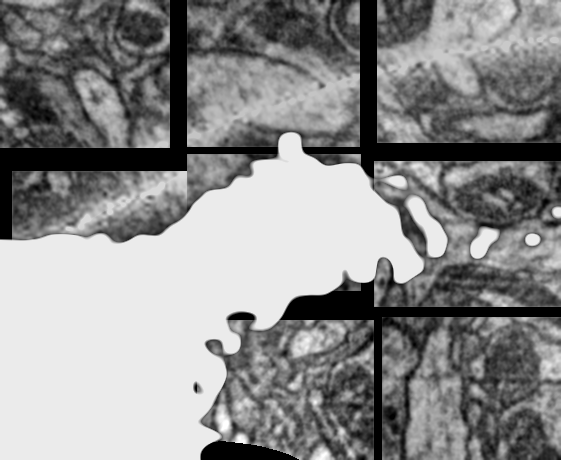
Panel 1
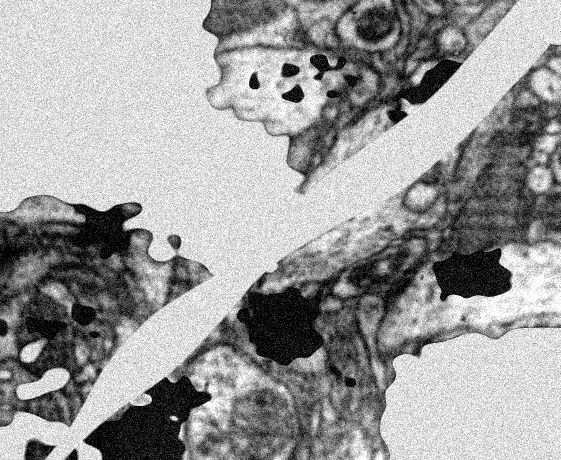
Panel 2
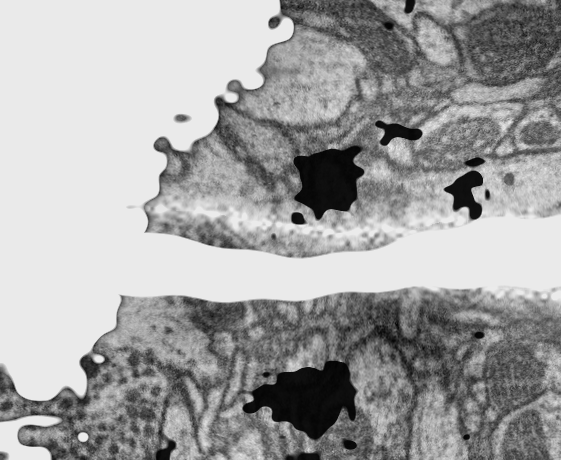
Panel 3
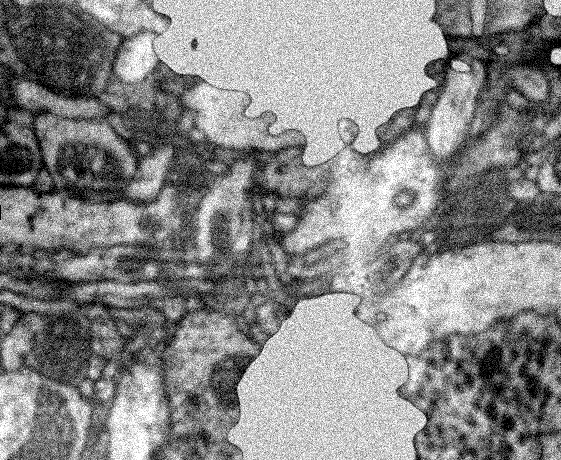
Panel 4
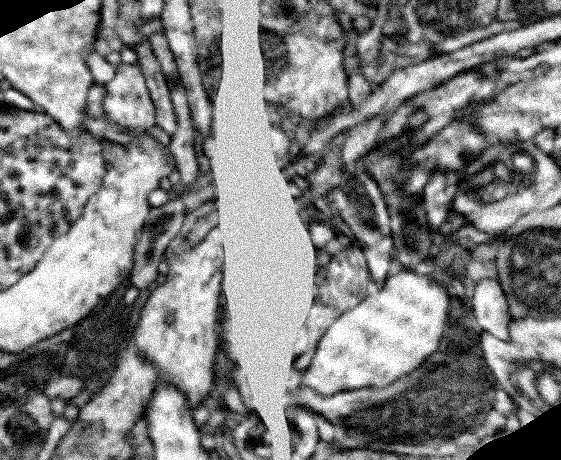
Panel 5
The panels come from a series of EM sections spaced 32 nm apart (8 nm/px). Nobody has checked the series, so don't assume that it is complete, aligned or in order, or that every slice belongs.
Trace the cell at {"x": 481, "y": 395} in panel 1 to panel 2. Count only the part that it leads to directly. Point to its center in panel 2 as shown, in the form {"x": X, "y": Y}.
{"x": 89, "y": 373}

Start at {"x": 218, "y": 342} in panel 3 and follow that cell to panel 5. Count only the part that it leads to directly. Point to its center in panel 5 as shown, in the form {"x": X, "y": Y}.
{"x": 159, "y": 197}

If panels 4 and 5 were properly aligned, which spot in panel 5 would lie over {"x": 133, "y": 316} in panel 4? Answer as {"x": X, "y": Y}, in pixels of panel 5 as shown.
{"x": 391, "y": 62}

